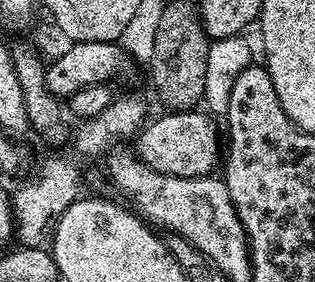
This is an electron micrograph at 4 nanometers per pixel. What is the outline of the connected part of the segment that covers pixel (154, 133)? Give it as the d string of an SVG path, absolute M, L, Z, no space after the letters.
M200 110L163 113L157 120L149 119L135 137L134 151L146 166L167 176L206 176L213 171L216 155L221 155L222 144L216 141L213 117Z

